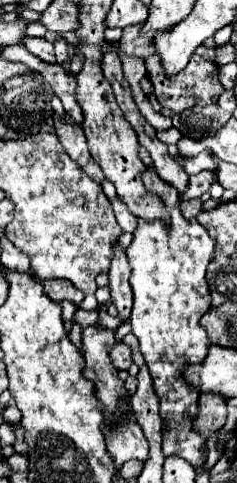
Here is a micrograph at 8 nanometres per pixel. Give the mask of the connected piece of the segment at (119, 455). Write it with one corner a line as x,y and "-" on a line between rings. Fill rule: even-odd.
117,423
105,431
107,451
113,455
115,467
123,467
127,461
141,461
145,463
145,457
149,455
149,443
137,427
137,423

